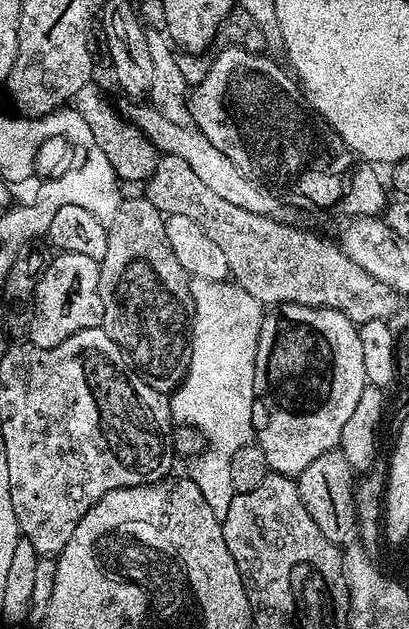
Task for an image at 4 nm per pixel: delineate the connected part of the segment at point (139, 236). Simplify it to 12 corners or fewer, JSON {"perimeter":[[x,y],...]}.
{"perimeter":[[149,198],[100,261],[102,327],[152,389],[190,367],[191,276]]}

